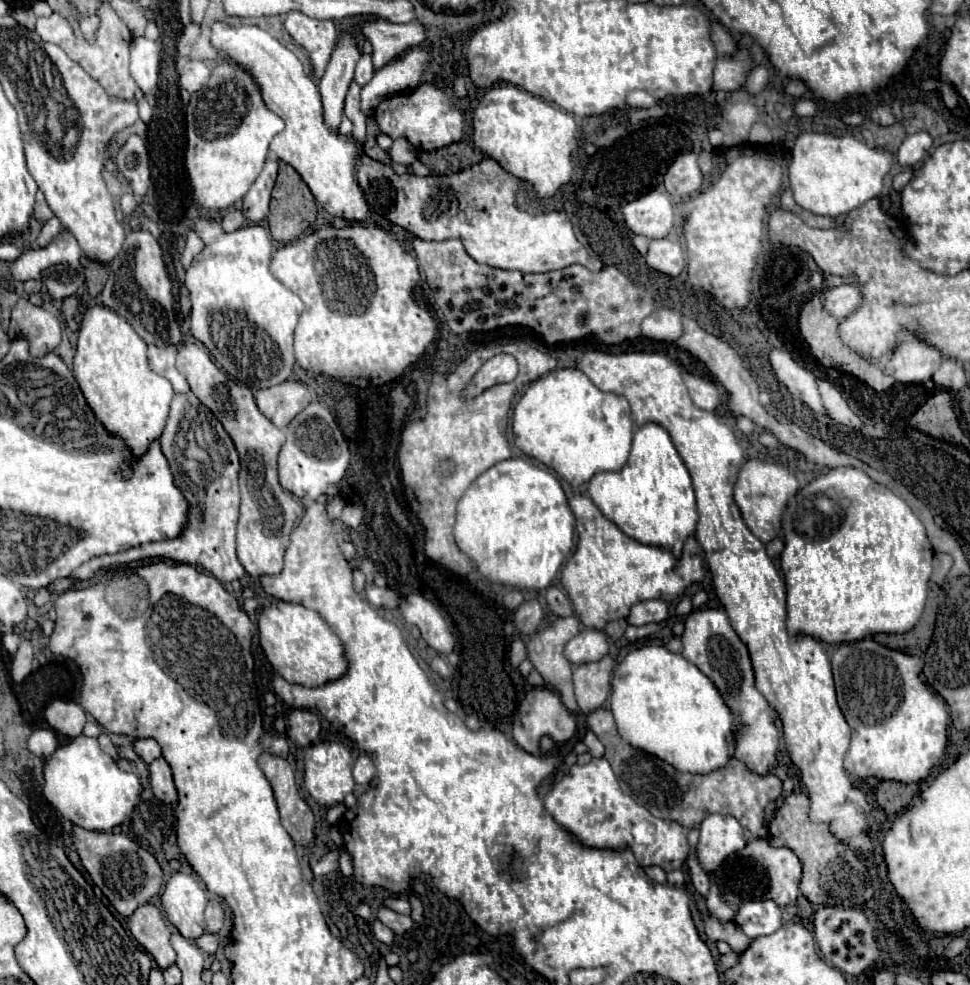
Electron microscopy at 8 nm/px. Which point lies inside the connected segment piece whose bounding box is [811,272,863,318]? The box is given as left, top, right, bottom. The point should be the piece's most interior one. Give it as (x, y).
(842, 301)

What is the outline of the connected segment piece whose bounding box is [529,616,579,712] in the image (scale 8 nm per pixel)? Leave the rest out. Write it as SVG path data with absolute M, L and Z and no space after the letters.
M569 616L569 618L557 618L553 624L549 624L547 628L539 630L533 640L529 642L529 662L533 664L533 668L543 676L545 684L551 686L553 690L559 692L563 704L571 710L571 712L577 712L577 700L575 700L575 694L573 694L573 682L569 684L569 674L571 674L571 664L569 660L565 658L563 650L565 650L565 644L579 632L579 620L577 616Z

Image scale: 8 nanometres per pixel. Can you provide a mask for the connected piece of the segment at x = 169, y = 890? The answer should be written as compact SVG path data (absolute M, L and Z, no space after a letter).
M181 872L173 874L165 886L161 900L167 918L181 932L181 936L187 940L197 940L199 936L207 934L207 924L203 918L207 894L195 876Z

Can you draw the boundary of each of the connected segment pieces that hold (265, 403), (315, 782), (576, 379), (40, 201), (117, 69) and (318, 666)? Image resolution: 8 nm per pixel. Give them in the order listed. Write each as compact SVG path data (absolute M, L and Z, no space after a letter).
M283 382L255 394L257 408L277 426L285 428L309 402L311 392L301 382Z
M328 740L312 744L305 749L304 753L304 786L309 790L315 802L333 806L343 802L345 794L353 792L353 758L349 748L342 742L332 742Z
M577 368L553 370L541 376L513 410L515 444L573 486L589 482L597 472L619 472L629 458L634 427L637 425L631 419L629 402L601 392Z
M37 192L37 202L35 202L35 218L41 218L41 220L49 220L53 216L51 208L47 206L45 198L43 198L43 192Z
M105 2L103 8L99 10L101 16L101 28L97 32L95 44L89 44L83 36L79 36L65 18L59 14L53 14L49 18L37 18L37 34L43 42L53 42L61 46L71 60L75 60L89 76L93 76L109 96L113 98L123 98L123 100L133 100L135 92L135 80L129 74L129 44L131 44L131 32L125 26L125 22L115 14L115 10Z
M279 600L273 602L269 608L261 608L259 640L275 672L293 684L317 688L339 680L349 670L349 660L341 638L315 610L309 610L301 604L289 604Z

